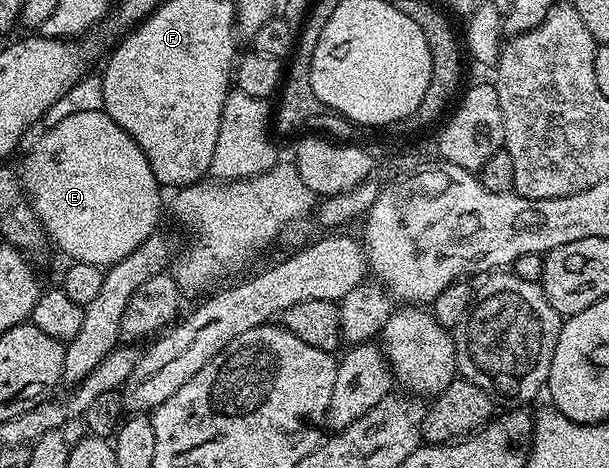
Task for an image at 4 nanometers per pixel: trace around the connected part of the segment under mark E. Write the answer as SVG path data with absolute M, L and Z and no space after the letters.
M76 109L56 121L40 137L40 142L32 149L28 157L28 166L22 172L22 181L26 186L27 196L33 209L44 224L48 240L72 257L73 262L81 261L107 267L126 259L130 251L138 248L147 237L157 232L156 224L160 221L160 192L162 186L157 181L146 155L110 119L103 109L84 111Z

